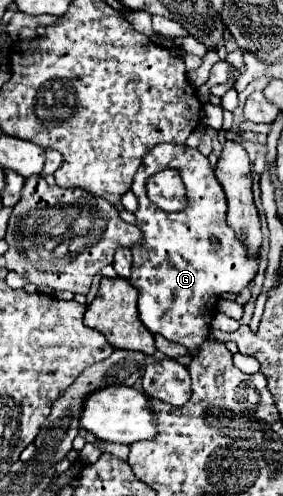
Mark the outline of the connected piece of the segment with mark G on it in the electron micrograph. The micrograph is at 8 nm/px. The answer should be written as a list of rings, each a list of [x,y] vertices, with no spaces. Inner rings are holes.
[[[177,143],[155,145],[143,157],[131,191],[139,201],[135,223],[143,233],[143,239],[131,247],[133,273],[129,279],[139,291],[139,319],[151,333],[159,333],[171,343],[181,343],[189,349],[189,355],[195,355],[209,337],[215,303],[223,293],[239,295],[253,281],[259,269],[259,257],[249,255],[247,247],[227,225],[227,199],[223,187],[219,187],[207,157],[197,149]],[[161,169],[177,169],[183,179],[187,207],[179,213],[161,211],[145,193],[147,179]],[[211,239],[217,239],[221,247],[213,247]]]

